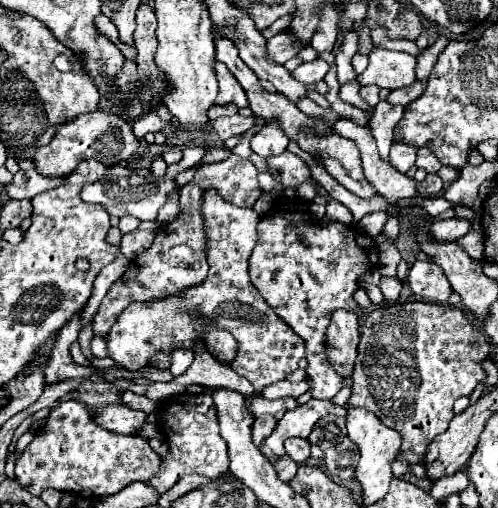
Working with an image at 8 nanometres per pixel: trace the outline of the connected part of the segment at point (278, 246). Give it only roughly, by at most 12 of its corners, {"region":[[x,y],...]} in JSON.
{"region":[[290,198],[258,224],[250,280],[304,340],[312,396],[328,360],[334,310],[376,268],[376,242]]}

